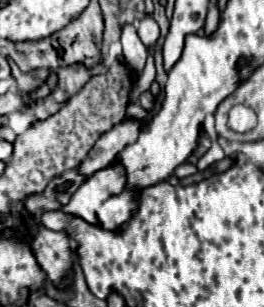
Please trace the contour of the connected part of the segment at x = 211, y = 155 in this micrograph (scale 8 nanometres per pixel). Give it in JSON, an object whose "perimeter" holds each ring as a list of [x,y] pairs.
{"perimeter":[[[211,141],[211,147],[209,147],[209,151],[197,161],[197,167],[199,167],[199,171],[205,171],[209,165],[213,165],[215,161],[219,161],[219,159],[223,159],[225,155],[223,155],[223,149],[219,147],[219,143],[217,141]]]}

